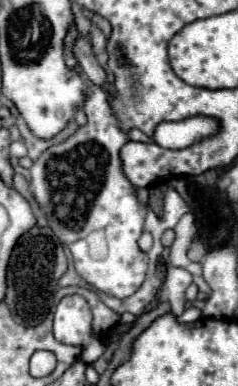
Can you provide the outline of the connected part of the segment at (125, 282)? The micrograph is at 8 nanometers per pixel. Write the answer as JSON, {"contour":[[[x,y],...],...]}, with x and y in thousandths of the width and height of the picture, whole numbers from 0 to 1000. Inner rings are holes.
{"contour":[[[382,220],[349,272],[366,319],[265,370],[214,376],[164,412],[113,417],[113,407],[97,407],[80,422],[130,443],[139,505],[189,547],[223,604],[298,645],[324,707],[399,754],[525,775],[550,769],[609,728],[618,655],[584,645],[576,624],[601,604],[618,536],[584,526],[567,490],[508,448],[500,381],[550,355],[567,365],[634,360],[676,381],[769,386],[777,376],[811,376],[811,365],[861,355],[861,345],[895,345],[895,313],[861,313],[861,303],[803,303],[794,313],[668,319],[634,355],[584,334],[550,334],[550,345],[525,350],[475,303],[450,256],[458,246],[433,225]],[[399,604],[424,604],[424,619],[382,614]]]}

